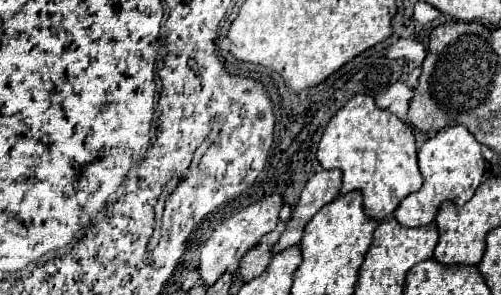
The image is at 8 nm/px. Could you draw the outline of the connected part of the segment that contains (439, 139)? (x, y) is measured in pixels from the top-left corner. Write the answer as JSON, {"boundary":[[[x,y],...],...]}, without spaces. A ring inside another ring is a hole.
{"boundary":[[[465,126],[441,128],[435,136],[427,138],[419,148],[419,170],[423,174],[421,190],[409,194],[393,212],[403,226],[425,226],[429,224],[443,200],[453,200],[455,204],[465,204],[485,174],[485,160],[481,156],[481,144]]]}

